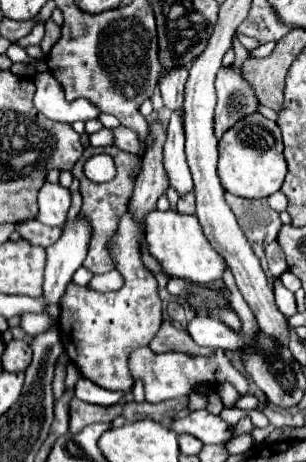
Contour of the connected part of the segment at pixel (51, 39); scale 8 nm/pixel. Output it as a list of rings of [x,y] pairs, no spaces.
[[[48,20],[48,22],[46,22],[46,36],[44,36],[42,44],[40,44],[42,52],[48,54],[50,48],[58,42],[58,38],[60,38],[60,26],[56,26],[52,20]]]

